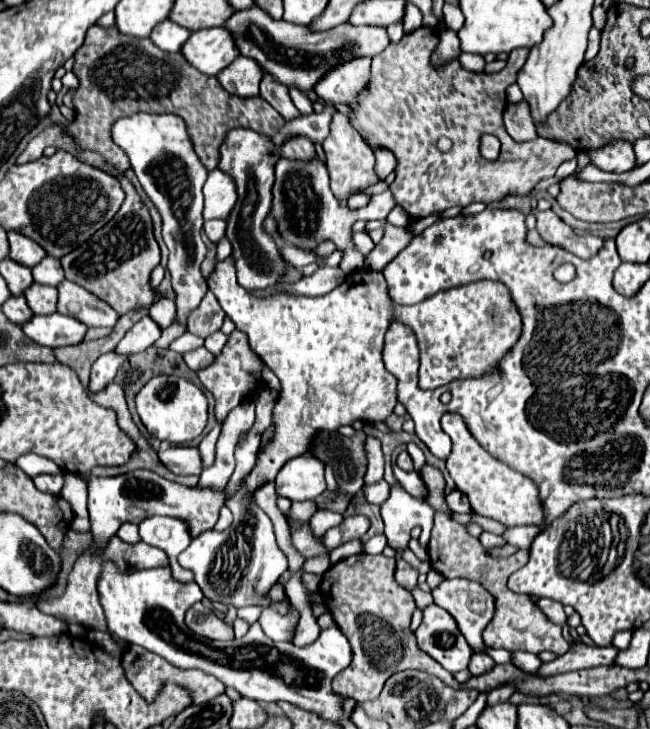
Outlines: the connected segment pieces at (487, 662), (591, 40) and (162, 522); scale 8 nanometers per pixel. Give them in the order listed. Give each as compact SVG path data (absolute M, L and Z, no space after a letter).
M472 654L470 664L468 664L468 670L472 672L472 676L480 676L486 670L490 670L492 666L494 666L494 660L488 654Z
M592 28L590 30L590 36L588 36L588 50L586 50L584 58L586 60L592 60L598 54L598 48L600 48L600 30L598 28Z
M146 518L140 522L140 536L146 544L156 546L168 554L172 576L180 582L192 582L192 572L184 570L178 564L178 554L188 548L192 542L188 534L188 526L184 522L176 522L176 518Z

